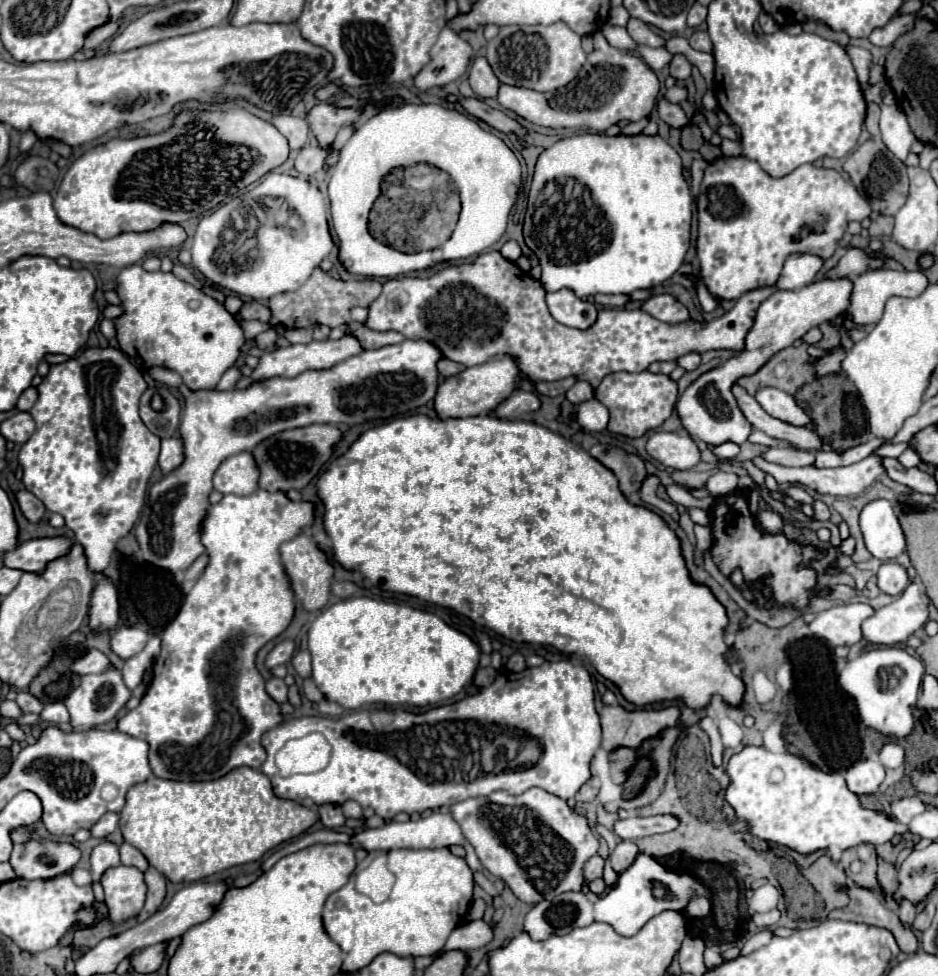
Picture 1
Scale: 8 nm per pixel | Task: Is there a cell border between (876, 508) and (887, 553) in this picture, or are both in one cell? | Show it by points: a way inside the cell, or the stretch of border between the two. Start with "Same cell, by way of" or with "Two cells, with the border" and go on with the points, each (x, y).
Same cell, by way of (876, 532)

